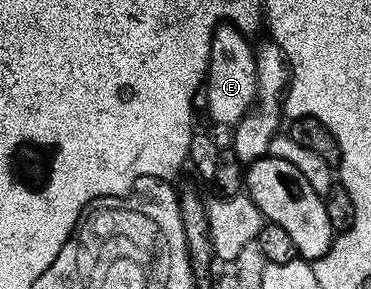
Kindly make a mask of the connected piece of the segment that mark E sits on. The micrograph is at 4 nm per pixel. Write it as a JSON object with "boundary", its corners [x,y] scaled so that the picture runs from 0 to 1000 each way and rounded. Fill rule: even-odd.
{"boundary":[[[590,83],[569,131],[563,242],[553,253],[547,346],[563,356],[563,401],[585,429],[639,433],[693,356],[690,187],[674,128],[628,83]]]}

